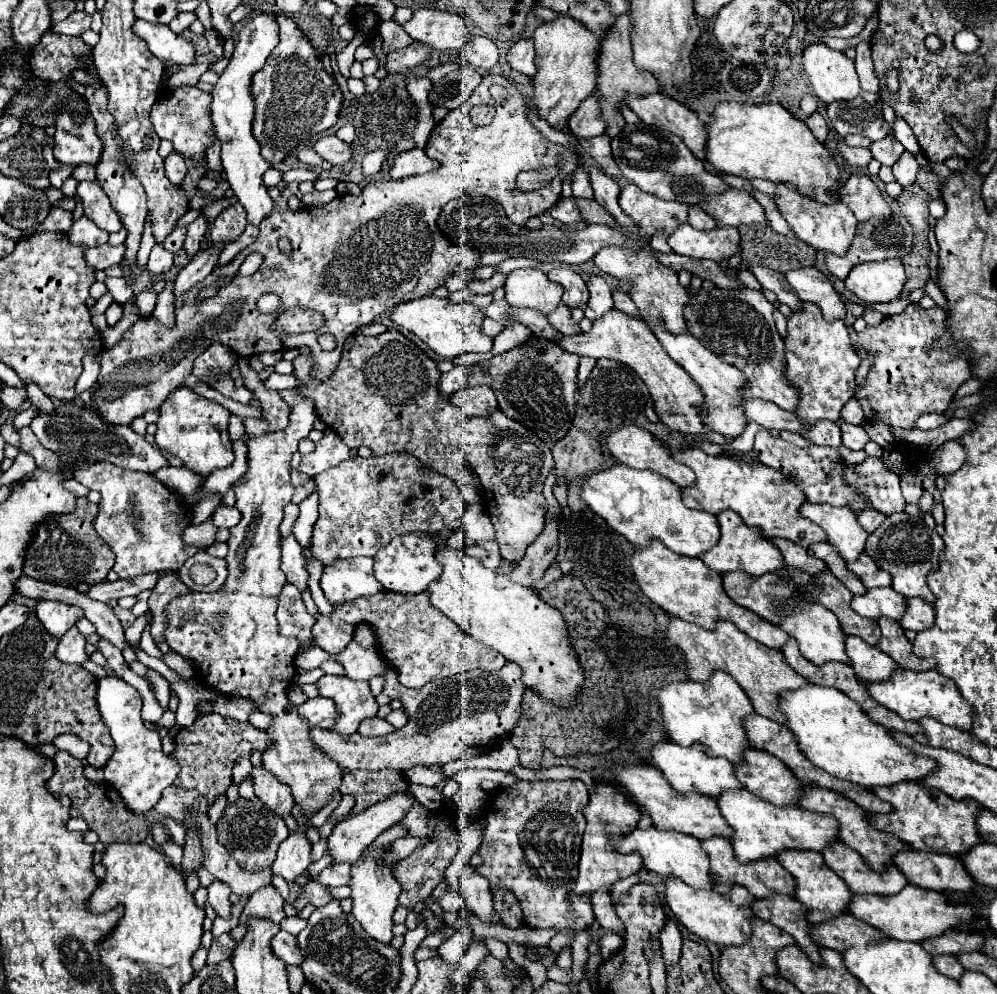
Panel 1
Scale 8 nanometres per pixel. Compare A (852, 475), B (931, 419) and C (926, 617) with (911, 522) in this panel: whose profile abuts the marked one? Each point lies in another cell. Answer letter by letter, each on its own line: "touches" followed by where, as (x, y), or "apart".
A: touches (895, 512)
B: apart
C: touches (921, 598)

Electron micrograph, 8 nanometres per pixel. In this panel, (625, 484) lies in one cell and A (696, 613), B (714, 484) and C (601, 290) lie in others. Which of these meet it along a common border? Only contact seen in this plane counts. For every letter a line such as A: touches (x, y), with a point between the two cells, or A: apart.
A: touches (668, 548)
B: touches (694, 508)
C: apart

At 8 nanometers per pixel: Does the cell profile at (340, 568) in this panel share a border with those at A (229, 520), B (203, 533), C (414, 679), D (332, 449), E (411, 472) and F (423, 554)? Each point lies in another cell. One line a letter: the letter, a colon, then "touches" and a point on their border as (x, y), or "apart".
A: apart
B: apart
C: touches (357, 597)
D: apart
E: touches (348, 557)
F: touches (375, 575)

